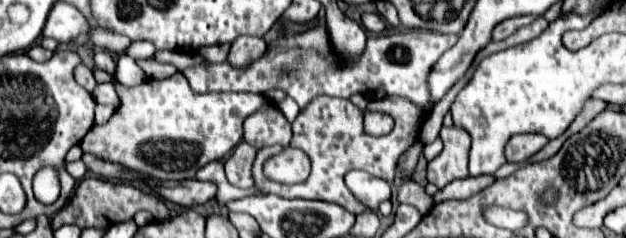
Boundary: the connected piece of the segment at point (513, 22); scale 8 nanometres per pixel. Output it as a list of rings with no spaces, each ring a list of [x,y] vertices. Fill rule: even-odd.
[[[515,16],[515,18],[503,20],[503,22],[499,22],[499,24],[493,28],[493,40],[507,38],[507,36],[511,36],[515,30],[519,30],[521,26],[529,26],[533,20],[535,20],[535,16]]]

